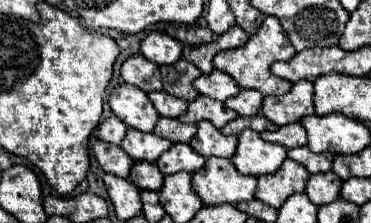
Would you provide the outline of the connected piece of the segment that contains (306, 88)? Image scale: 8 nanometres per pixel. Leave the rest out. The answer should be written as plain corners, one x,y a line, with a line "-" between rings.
297,81
293,83
291,91
277,97
267,95
261,105
261,115
273,121
275,125
289,125
297,123
305,115
313,115
313,83
311,81

